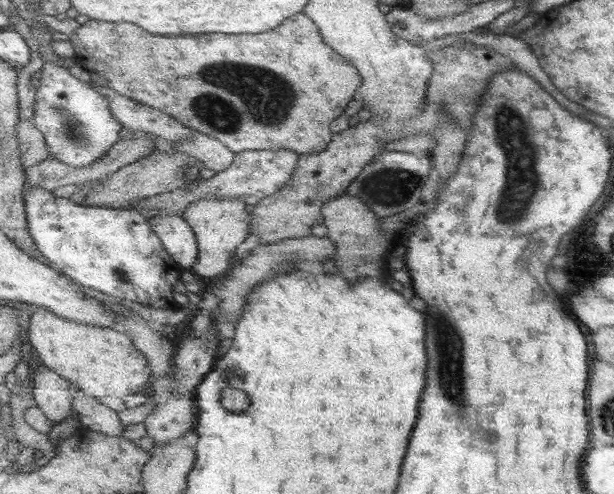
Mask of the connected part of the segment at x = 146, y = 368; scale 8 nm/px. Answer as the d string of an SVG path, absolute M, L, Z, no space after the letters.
M33 309L26 333L39 359L52 371L94 398L140 394L151 383L153 373L148 358L121 329L68 321L50 309Z

